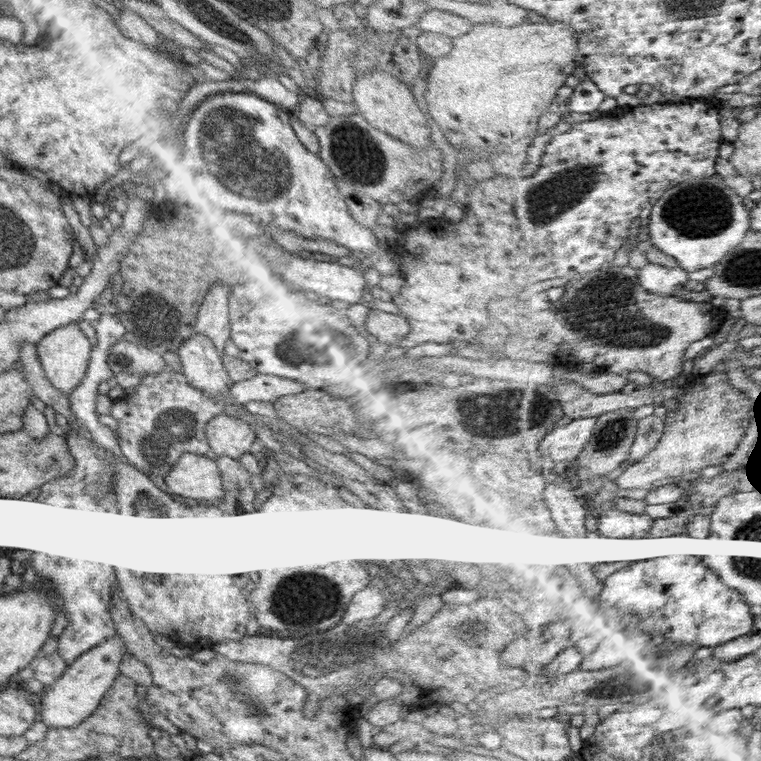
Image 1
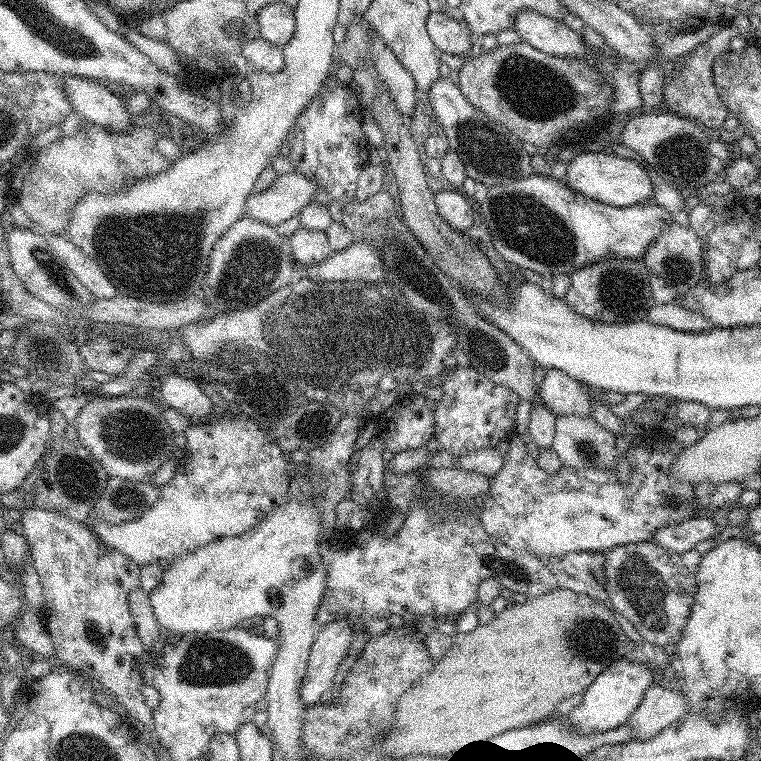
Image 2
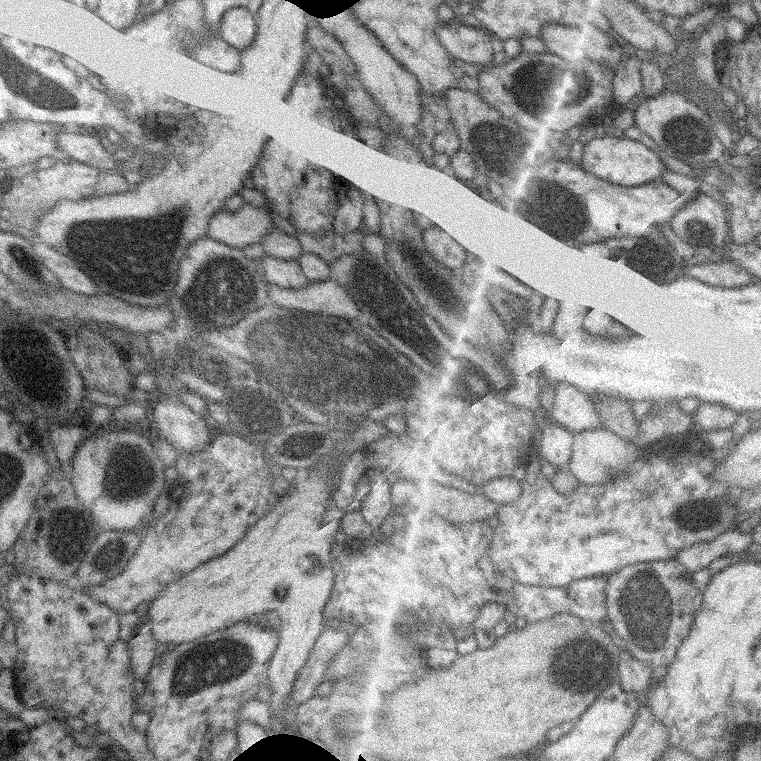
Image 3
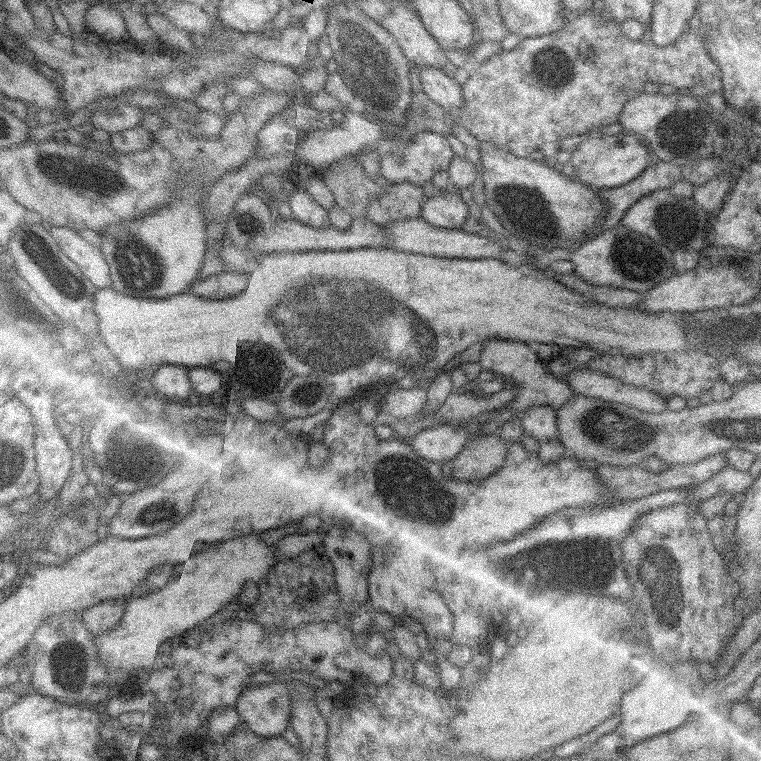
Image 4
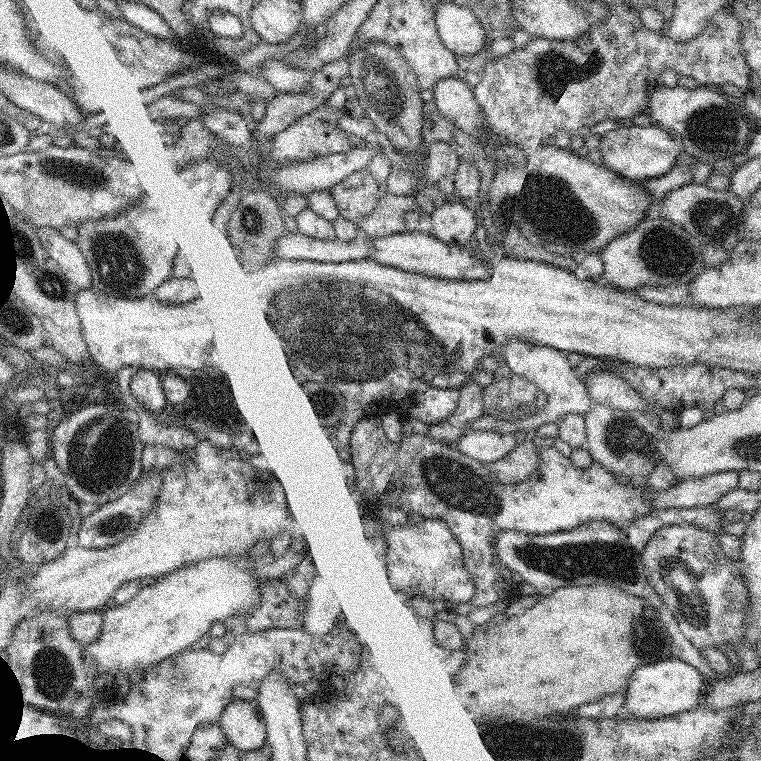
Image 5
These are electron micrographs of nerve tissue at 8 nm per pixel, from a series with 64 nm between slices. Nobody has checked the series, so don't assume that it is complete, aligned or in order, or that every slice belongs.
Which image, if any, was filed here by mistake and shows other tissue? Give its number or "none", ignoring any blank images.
1

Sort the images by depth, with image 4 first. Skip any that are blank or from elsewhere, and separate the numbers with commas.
4, 5, 2, 3

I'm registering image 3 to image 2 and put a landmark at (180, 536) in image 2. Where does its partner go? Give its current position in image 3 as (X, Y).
(163, 572)

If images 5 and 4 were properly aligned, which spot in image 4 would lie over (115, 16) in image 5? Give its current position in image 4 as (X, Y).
(71, 24)

